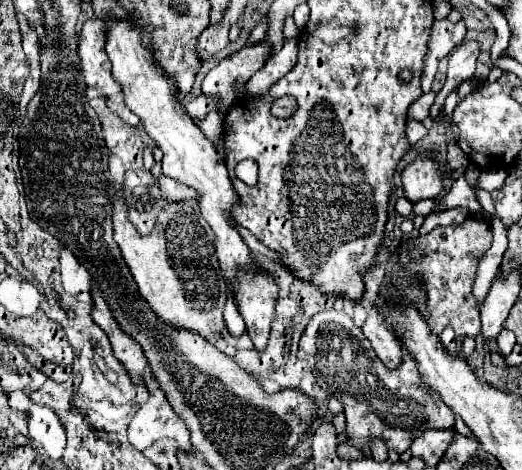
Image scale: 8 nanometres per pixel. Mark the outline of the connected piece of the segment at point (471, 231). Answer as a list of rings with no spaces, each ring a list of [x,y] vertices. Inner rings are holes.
[[[469,216],[461,224],[433,228],[423,242],[415,240],[413,244],[409,244],[411,250],[399,252],[399,264],[423,276],[423,284],[427,290],[427,304],[431,312],[427,316],[427,324],[435,334],[441,334],[445,326],[453,326],[457,336],[475,338],[481,332],[479,310],[471,294],[471,288],[477,276],[479,260],[491,248],[491,242],[493,242],[491,226],[485,220],[475,220],[473,216]]]

